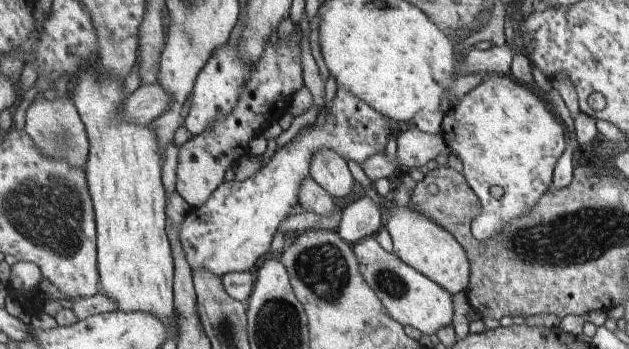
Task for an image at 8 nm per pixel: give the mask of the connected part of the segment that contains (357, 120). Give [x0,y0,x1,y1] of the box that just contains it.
[180,87,389,277]

